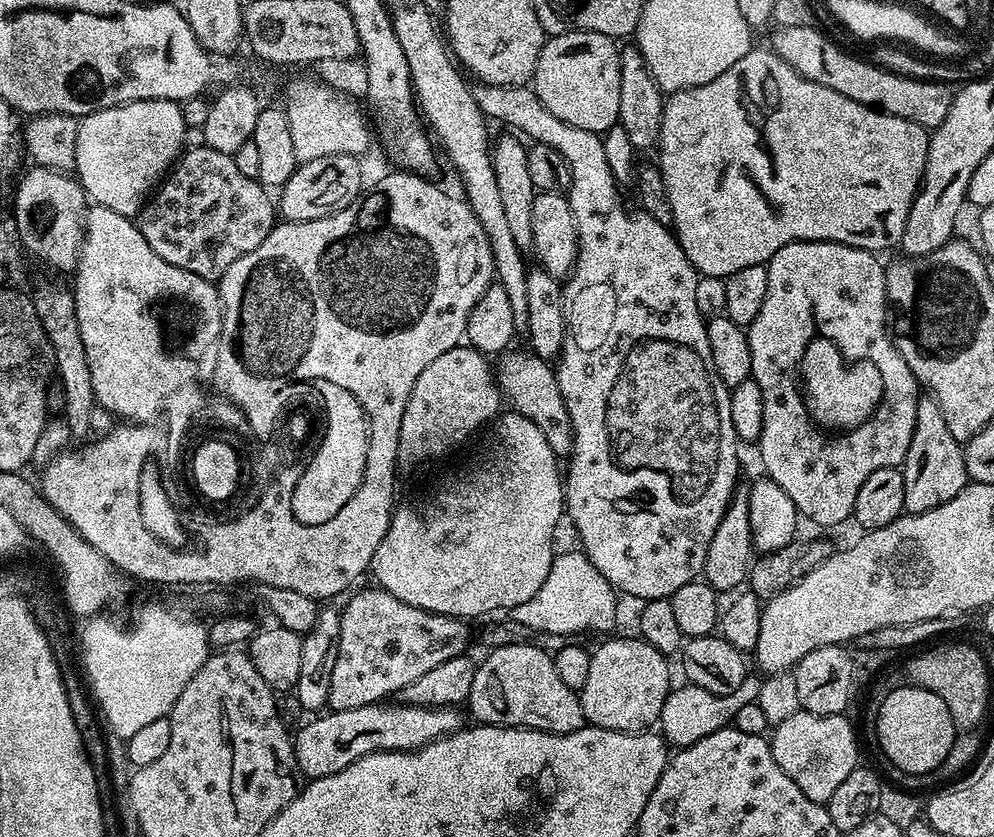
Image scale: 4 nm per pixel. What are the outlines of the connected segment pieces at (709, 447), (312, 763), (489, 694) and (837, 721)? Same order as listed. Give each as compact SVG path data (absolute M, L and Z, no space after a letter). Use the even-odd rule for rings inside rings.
M476 82L471 85L471 89L474 94L474 102L478 102L478 106L482 110L482 114L485 118L492 122L497 120L500 124L513 124L514 127L521 128L521 130L516 130L523 133L529 141L538 144L545 144L546 146L554 146L554 150L558 150L562 154L562 158L566 158L568 169L572 175L572 180L568 183L568 191L566 195L570 202L570 210L574 214L576 229L578 230L578 254L576 255L575 266L573 266L570 275L562 284L564 290L564 314L566 317L566 323L564 325L562 350L554 364L556 377L558 378L558 390L562 390L562 398L566 402L566 410L570 414L570 422L572 423L572 450L567 457L566 463L568 463L568 468L566 464L566 475L563 477L564 506L567 519L572 519L572 524L576 527L576 536L580 539L579 547L587 554L588 560L596 567L596 569L598 569L599 572L612 583L612 586L616 589L617 593L624 595L625 592L628 596L637 596L637 598L640 599L640 602L647 602L649 600L667 600L671 598L675 592L682 590L682 586L686 586L689 582L697 579L697 577L703 573L704 563L706 562L706 550L710 546L710 538L714 538L714 530L718 530L718 524L722 522L722 514L726 514L728 501L731 500L733 492L735 492L738 487L736 475L740 472L740 456L736 453L738 439L730 418L730 389L724 385L722 378L718 378L718 370L714 370L714 358L710 358L710 338L706 338L706 316L705 313L700 313L700 300L696 297L696 280L698 281L696 267L692 265L690 258L686 258L682 246L676 240L675 231L673 231L669 225L658 222L651 214L649 214L649 212L643 210L635 210L636 212L631 212L631 210L624 205L624 196L620 193L623 192L621 185L616 183L614 174L611 173L610 165L606 160L605 151L603 149L603 139L601 139L597 133L591 132L590 130L578 130L578 126L570 126L570 122L562 122L562 118L554 118L554 114L550 114L550 110L546 110L546 106L542 106L542 98L538 98L536 89L531 86L525 86L523 84L482 84Z
M381 702L370 706L358 706L354 710L338 710L337 712L328 710L309 719L301 728L295 729L296 765L300 768L301 777L317 780L326 778L330 774L338 774L338 770L346 770L346 766L358 762L358 758L371 752L411 752L414 748L429 744L431 740L438 740L441 736L460 731L462 721L458 713L456 708L423 708L399 702Z
M496 646L488 657L477 663L474 686L466 701L472 707L472 720L503 724L539 732L570 734L585 727L579 695L562 682L551 655L531 646Z
M803 710L790 714L780 724L771 729L770 743L774 762L814 802L827 805L830 794L838 790L838 785L850 775L850 770L858 766L860 748L856 745L856 732L847 715L819 716Z

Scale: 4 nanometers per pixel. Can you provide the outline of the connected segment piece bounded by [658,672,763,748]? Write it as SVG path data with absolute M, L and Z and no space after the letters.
M750 672L743 680L742 684L738 686L734 693L728 695L714 695L710 691L702 690L696 685L682 684L682 687L676 687L669 691L666 702L663 703L662 714L660 715L658 726L661 735L665 741L674 748L688 747L694 742L700 741L707 734L716 733L719 729L727 727L733 720L731 720L748 702L755 703L761 694L761 686L763 679Z

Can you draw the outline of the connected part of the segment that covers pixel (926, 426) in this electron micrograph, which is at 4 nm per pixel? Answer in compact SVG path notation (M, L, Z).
M931 394L921 395L918 402L914 434L910 438L910 450L906 450L902 471L904 512L908 514L922 514L926 510L934 510L934 506L950 502L950 498L954 498L958 490L970 483L961 441L956 440L954 434L950 434L950 426L946 426L946 418L942 415L942 406L938 406Z

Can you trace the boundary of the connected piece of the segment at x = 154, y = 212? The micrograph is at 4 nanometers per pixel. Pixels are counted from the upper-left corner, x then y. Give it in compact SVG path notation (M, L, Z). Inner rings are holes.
M207 146L199 147L192 149L189 147L177 159L166 179L157 187L148 203L140 209L138 227L142 238L146 238L146 242L150 242L150 250L154 250L154 254L158 254L158 258L166 258L166 262L170 262L170 266L182 266L182 270L190 270L190 274L198 274L202 278L215 281L229 266L234 262L238 262L238 258L242 258L242 254L250 254L250 250L258 250L258 246L262 246L262 242L266 242L266 234L270 234L270 230L276 227L278 223L278 208L274 203L273 197L272 200L268 197L271 196L269 189L265 188L256 178L246 178L246 174L242 174L242 170L238 170L233 157L222 154L218 150Z

